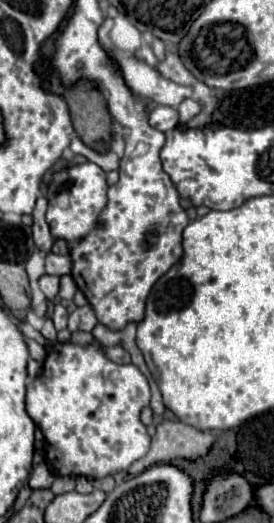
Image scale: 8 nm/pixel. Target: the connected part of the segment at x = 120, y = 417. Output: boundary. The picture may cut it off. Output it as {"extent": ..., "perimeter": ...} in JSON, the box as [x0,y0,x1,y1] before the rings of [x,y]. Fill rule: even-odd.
{"extent":[26,340,150,478],"perimeter":[[[98,340],[86,344],[86,346],[78,346],[72,342],[66,344],[58,344],[46,358],[42,374],[34,380],[28,382],[28,390],[26,390],[26,410],[30,414],[30,418],[36,422],[36,426],[40,426],[44,440],[46,440],[46,456],[48,456],[48,464],[54,468],[54,472],[62,474],[62,476],[86,476],[86,478],[104,478],[110,474],[116,474],[120,470],[128,470],[132,462],[140,460],[148,450],[150,450],[150,436],[146,432],[146,426],[140,422],[140,410],[144,406],[150,404],[150,386],[144,378],[144,374],[134,366],[134,364],[114,364],[112,360],[106,358],[106,354],[102,352],[102,346],[98,344]]]}

